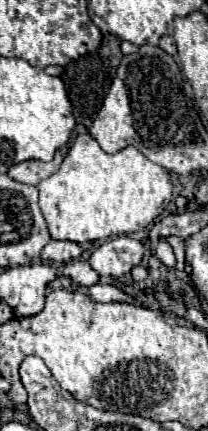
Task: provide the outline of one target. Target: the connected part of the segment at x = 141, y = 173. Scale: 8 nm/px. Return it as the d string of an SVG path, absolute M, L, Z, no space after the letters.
M80 134L72 148L68 150L62 166L52 176L38 184L40 190L40 210L48 224L50 236L54 240L70 240L76 244L104 240L112 234L134 234L154 222L154 218L172 200L170 172L154 162L150 162L134 146L126 146L116 154L106 154L90 134Z

